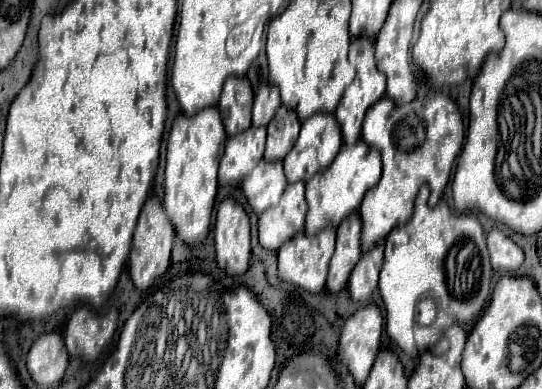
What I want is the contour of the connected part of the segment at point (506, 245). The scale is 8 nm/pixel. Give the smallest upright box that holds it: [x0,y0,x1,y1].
[487,229,523,273]

